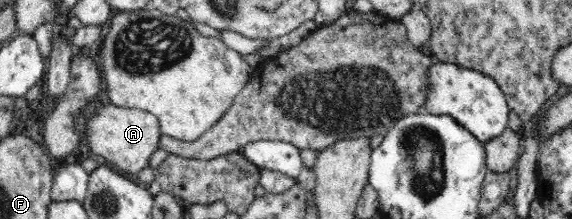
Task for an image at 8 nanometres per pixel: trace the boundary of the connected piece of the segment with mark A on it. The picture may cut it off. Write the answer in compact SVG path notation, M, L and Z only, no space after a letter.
M105 102L92 113L84 128L84 140L94 156L105 158L118 169L137 173L148 167L150 156L158 149L161 133L156 116L134 108L120 108Z

